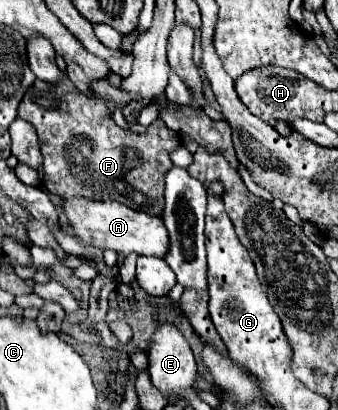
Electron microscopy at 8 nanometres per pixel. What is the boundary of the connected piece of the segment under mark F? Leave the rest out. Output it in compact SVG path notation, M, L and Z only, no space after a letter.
M64 75L60 83L46 83L36 81L30 89L30 95L34 97L22 97L18 105L18 117L26 119L34 125L40 141L40 149L44 155L44 179L42 187L58 197L86 197L96 201L118 201L122 205L128 205L132 209L158 215L162 217L162 193L164 193L164 177L168 169L172 169L170 153L180 147L180 137L174 135L172 129L164 125L164 121L158 117L150 127L146 127L144 133L134 133L130 129L122 129L114 123L110 117L106 105L102 101L94 101L86 95L82 95L72 81Z

